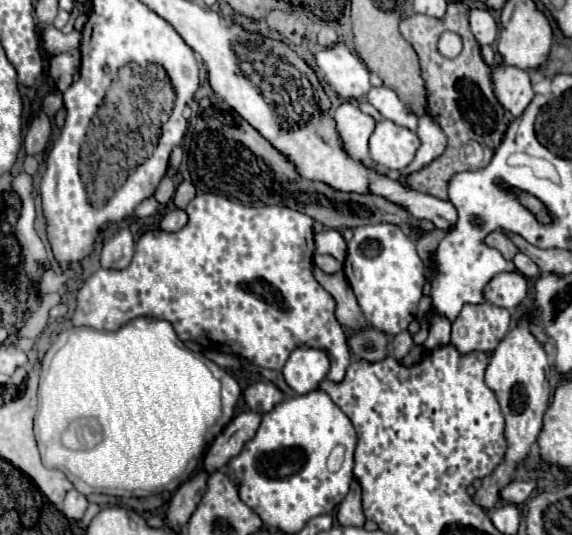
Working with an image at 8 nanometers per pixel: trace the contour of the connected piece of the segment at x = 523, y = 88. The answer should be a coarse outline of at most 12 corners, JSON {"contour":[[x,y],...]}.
{"contour":[[493,69],[499,103],[519,117],[535,97],[529,73]]}

